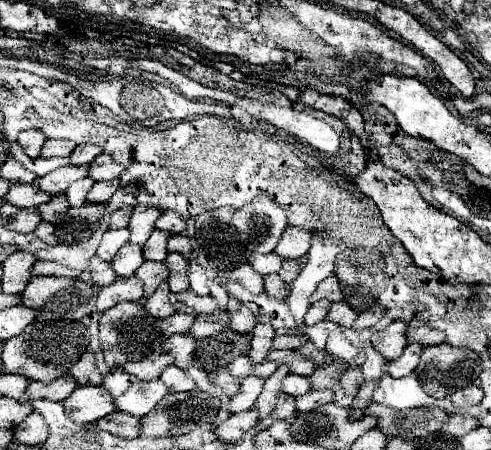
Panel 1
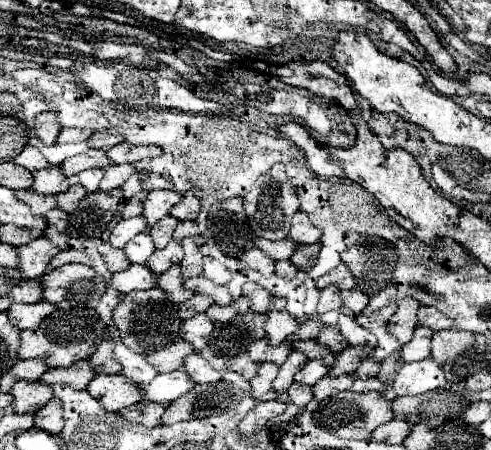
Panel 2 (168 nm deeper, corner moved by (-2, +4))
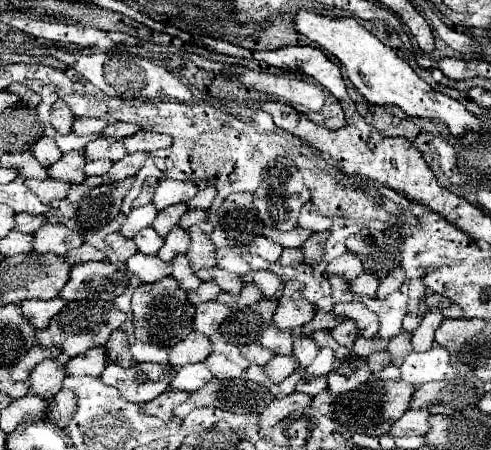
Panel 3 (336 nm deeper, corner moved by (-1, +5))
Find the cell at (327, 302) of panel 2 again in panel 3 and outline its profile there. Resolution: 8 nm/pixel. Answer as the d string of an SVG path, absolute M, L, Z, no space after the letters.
M329 276L329 282L331 282L333 304L337 304L337 302L353 302L353 300L361 298L361 296L353 294L349 290L349 282L345 282L345 278L341 278L341 276Z

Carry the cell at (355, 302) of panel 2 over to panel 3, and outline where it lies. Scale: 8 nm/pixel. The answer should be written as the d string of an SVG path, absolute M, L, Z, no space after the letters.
M363 272L355 280L351 280L351 292L361 296L375 296L377 286L379 286L379 278L371 272Z

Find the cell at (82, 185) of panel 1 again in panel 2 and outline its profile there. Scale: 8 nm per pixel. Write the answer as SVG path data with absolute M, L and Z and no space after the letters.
M88 169L88 171L82 171L82 173L78 173L76 175L76 181L88 191L88 193L92 193L92 191L98 191L98 183L100 183L100 179L102 179L102 169Z

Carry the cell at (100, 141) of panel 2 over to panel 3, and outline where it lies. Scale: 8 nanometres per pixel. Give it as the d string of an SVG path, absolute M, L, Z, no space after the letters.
M111 122L105 130L103 136L113 136L113 138L127 138L129 134L135 134L137 130L141 130L137 124L131 122Z

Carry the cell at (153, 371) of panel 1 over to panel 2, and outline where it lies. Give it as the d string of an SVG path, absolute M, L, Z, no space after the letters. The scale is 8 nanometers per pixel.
M176 341L172 343L170 347L162 349L162 351L154 351L154 353L148 353L146 359L148 363L158 371L158 373L170 373L170 371L176 371L180 369L182 365L182 359L192 353L192 345L186 343L186 341Z

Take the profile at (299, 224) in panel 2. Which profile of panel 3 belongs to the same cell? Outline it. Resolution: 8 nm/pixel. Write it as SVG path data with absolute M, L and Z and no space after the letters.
M307 202L301 208L301 214L299 214L299 226L301 228L309 228L313 232L325 232L325 230L331 228L331 220L325 218L325 216L321 216L317 212L317 208L311 202Z

